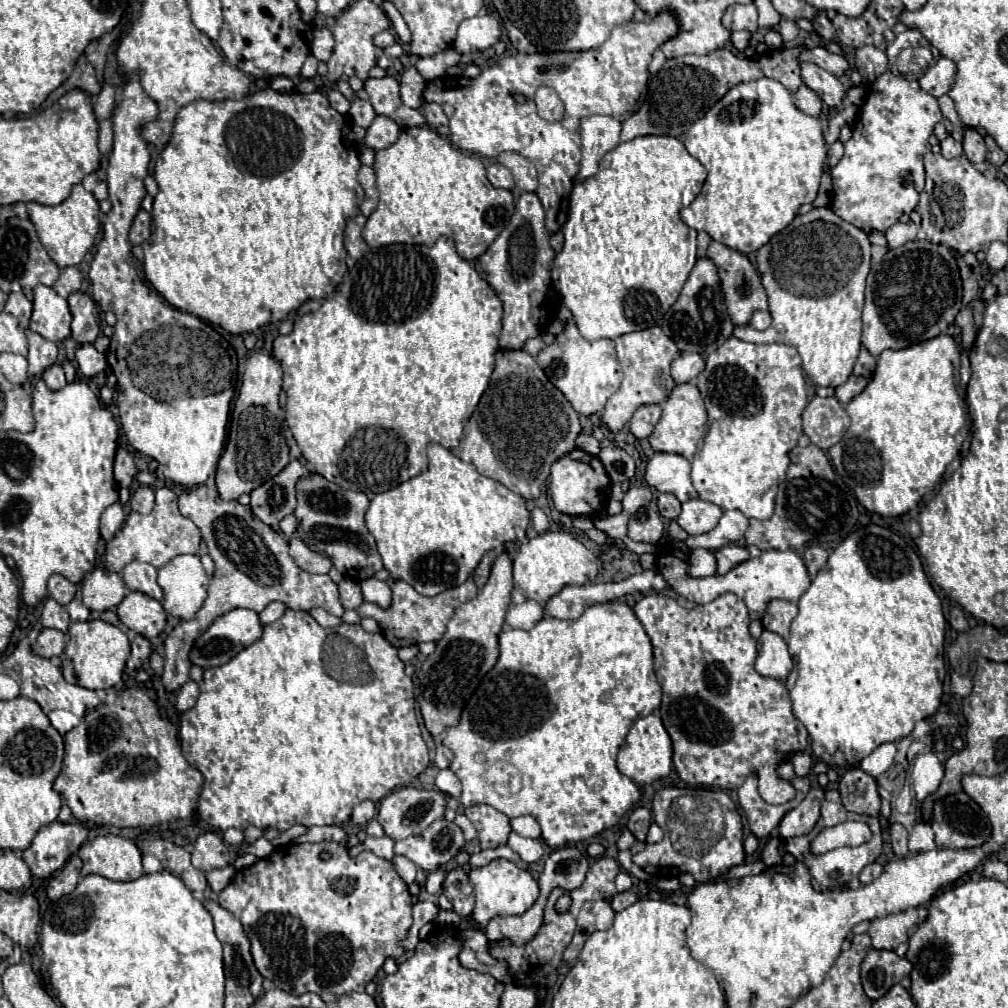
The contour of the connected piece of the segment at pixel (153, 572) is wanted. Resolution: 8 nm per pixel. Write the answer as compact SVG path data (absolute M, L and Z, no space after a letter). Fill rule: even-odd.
M131 561L125 569L123 569L123 581L127 585L129 591L141 591L157 601L163 599L163 591L157 585L157 569L151 567L149 563L141 563L141 561Z

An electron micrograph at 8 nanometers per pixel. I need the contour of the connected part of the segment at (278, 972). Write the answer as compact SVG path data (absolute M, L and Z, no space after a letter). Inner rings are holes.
M321 841L321 843L293 843L293 845L287 845L283 849L277 849L269 859L259 859L251 867L237 871L235 877L233 877L233 881L219 893L219 905L223 909L231 911L241 921L241 925L245 929L245 935L251 941L251 953L253 953L253 959L255 959L255 965L257 965L259 973L265 979L269 979L269 981L277 981L277 987L283 989L283 991L287 991L287 993L291 993L291 995L301 995L305 991L311 991L311 993L321 995L321 999L325 1003L335 1003L345 993L365 991L367 981L371 981L377 975L379 967L383 965L383 961L387 957L401 957L405 953L397 945L397 941L407 935L407 929L413 923L411 903L409 903L409 889L403 883L403 879L397 875L397 871L393 869L391 861L385 861L385 859L373 855L371 851L363 851L357 857L351 857L347 853L347 849L343 849L339 845L333 847L333 845L335 845L333 841ZM323 851L329 851L331 853L331 859L323 861L321 859L321 853Z

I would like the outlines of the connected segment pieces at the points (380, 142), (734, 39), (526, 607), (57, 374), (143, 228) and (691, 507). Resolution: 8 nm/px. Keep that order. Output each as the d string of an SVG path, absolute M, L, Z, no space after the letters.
M377 115L375 121L371 123L371 127L367 129L365 135L365 145L379 151L383 147L389 147L391 143L395 143L395 139L399 137L399 125L385 115Z
M735 31L731 33L731 43L737 51L745 51L749 47L749 37L751 37L749 31Z
M525 599L525 603L509 607L505 621L515 629L531 629L543 617L545 617L545 607L533 599Z
M57 363L51 365L45 373L43 373L43 379L47 383L47 387L51 387L53 391L55 389L63 389L67 385L65 381L65 373L63 373L63 367Z
M141 209L129 231L129 241L133 245L141 245L145 239L149 239L149 235L151 235L151 215L149 215L149 211Z
M691 499L683 503L683 511L677 519L677 523L689 533L689 535L699 535L699 533L707 533L715 527L715 523L719 521L719 515L723 511L709 503L709 501L701 501L701 499Z

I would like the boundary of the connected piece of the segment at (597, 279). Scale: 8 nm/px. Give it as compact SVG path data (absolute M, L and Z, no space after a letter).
M645 135L619 143L601 159L595 177L575 183L569 217L563 225L565 243L563 251L555 257L552 277L562 304L573 313L585 339L615 339L631 331L659 325L667 309L677 301L697 259L697 231L681 221L679 211L699 195L705 177L705 167L687 153L679 139L669 135Z

